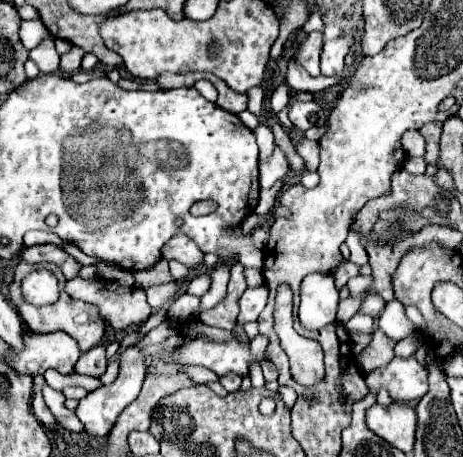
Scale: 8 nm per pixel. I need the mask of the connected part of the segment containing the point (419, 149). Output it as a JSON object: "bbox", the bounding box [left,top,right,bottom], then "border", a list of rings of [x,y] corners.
{"bbox":[402,131,426,157],"border":[[[406,131],[402,135],[402,145],[408,151],[408,155],[412,155],[412,157],[422,157],[426,153],[424,137],[418,131]]]}

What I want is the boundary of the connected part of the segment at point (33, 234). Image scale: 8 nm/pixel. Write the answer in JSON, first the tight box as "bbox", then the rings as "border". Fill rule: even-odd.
{"bbox":[23,231,66,247],"border":[[[28,231],[23,238],[24,246],[31,247],[37,244],[53,243],[60,246],[66,241],[60,239],[56,234],[46,231]]]}

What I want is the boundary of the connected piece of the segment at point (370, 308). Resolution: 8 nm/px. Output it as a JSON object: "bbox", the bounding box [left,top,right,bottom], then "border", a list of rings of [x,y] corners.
{"bbox":[360,295,386,317],"border":[[[368,295],[366,301],[364,301],[362,307],[360,307],[360,313],[372,315],[372,317],[380,317],[382,311],[384,311],[384,307],[386,307],[386,301],[384,301],[382,297],[378,297],[378,295]]]}

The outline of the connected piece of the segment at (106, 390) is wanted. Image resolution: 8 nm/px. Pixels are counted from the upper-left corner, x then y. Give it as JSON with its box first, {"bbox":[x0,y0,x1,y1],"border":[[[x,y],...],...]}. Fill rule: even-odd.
{"bbox":[76,345,146,437],"border":[[[132,345],[132,347],[124,349],[124,351],[120,351],[120,373],[118,373],[116,381],[112,385],[98,387],[96,391],[92,391],[84,399],[80,399],[76,415],[82,421],[84,431],[88,435],[106,437],[110,433],[112,425],[116,423],[116,417],[122,413],[122,409],[128,407],[140,395],[140,389],[142,389],[142,383],[144,383],[144,373],[146,373],[144,359],[146,359],[146,351],[142,347],[138,347],[138,345]]]}

